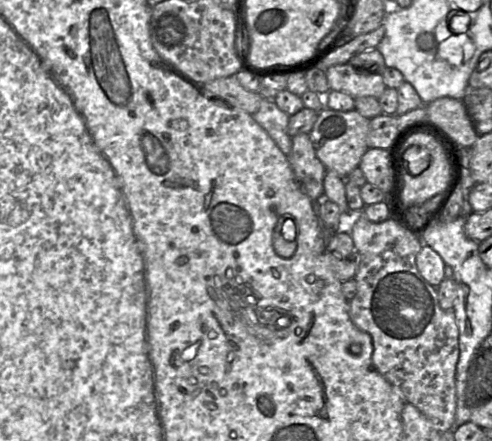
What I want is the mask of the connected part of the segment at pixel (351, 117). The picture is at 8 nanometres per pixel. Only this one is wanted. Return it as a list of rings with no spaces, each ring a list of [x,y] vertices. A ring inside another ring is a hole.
[[[324,108],[318,111],[317,119],[308,133],[315,153],[326,170],[335,171],[346,178],[352,170],[359,167],[360,160],[368,150],[368,132],[370,119],[362,116],[355,108],[349,111],[337,111]]]

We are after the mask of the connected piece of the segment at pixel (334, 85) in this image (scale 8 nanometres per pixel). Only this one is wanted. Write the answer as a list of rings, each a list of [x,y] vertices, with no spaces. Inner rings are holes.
[[[350,63],[332,65],[325,70],[330,90],[341,91],[356,98],[372,96],[379,98],[386,85],[378,73],[365,73]]]

